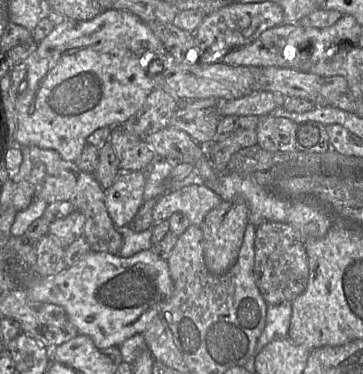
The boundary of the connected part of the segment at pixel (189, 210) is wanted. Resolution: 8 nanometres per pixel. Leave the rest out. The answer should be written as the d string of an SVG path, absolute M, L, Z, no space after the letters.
M195 183L161 196L154 206L154 223L168 220L175 212L183 213L192 225L200 226L205 216L223 200L204 184Z

